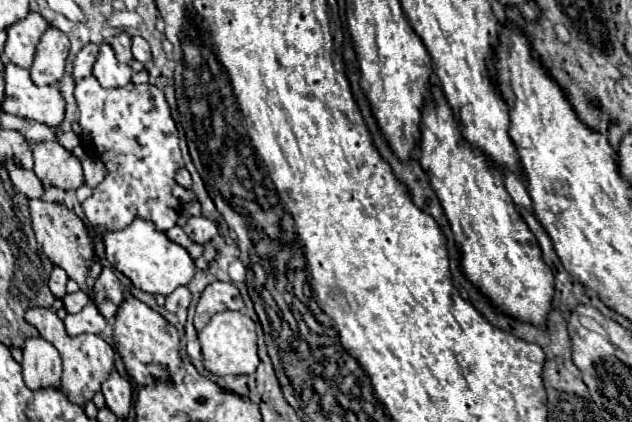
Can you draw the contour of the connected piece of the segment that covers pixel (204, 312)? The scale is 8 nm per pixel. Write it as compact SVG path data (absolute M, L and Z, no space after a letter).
M212 282L206 286L202 292L198 306L196 306L196 316L194 316L194 326L196 330L202 330L208 320L224 310L242 310L244 302L238 292L238 288L230 282Z

